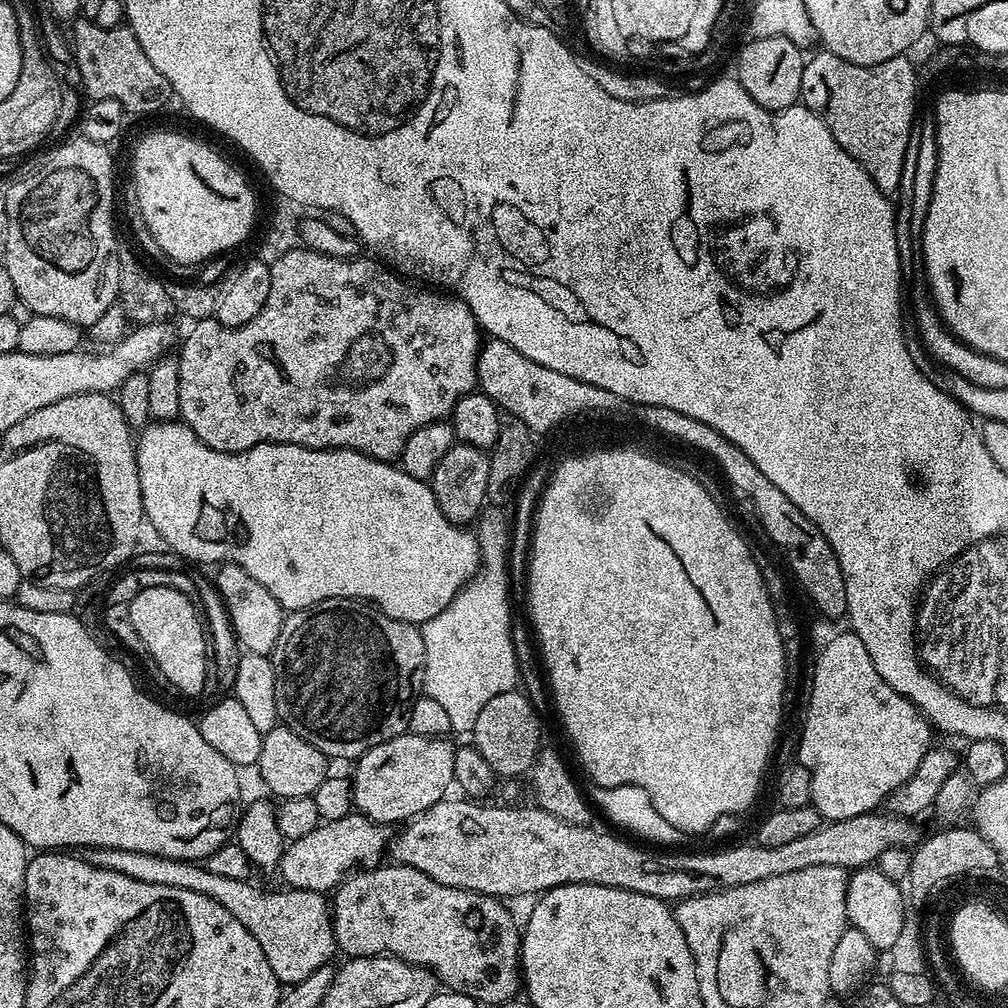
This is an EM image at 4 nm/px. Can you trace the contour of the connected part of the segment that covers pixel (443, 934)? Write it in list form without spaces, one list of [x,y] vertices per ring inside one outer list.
[[[388,862],[383,866],[361,870],[343,880],[331,897],[330,911],[336,947],[341,953],[345,952],[345,957],[385,954],[397,956],[400,960],[417,964],[419,968],[427,968],[449,992],[468,995],[484,1006],[503,1006],[522,988],[522,932],[518,927],[518,920],[516,924],[515,918],[508,913],[504,904],[507,903],[501,902],[495,896],[483,896],[480,892],[442,886],[442,882],[434,882],[434,878],[422,874],[422,870]]]

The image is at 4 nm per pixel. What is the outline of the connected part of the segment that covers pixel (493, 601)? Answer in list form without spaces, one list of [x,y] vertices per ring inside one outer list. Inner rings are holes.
[[[488,506],[481,511],[480,528],[475,529],[476,541],[480,543],[480,571],[442,614],[434,614],[420,628],[426,646],[423,695],[444,707],[456,734],[470,734],[478,714],[482,714],[482,706],[498,694],[513,691],[518,684],[517,641],[512,638],[512,608],[508,605],[510,520],[504,512],[500,506]]]

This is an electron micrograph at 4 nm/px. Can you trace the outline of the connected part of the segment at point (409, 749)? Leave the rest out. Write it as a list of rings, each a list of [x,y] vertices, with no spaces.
[[[405,734],[398,738],[390,738],[390,742],[382,742],[363,752],[355,761],[356,773],[351,773],[350,776],[355,811],[361,816],[370,818],[375,824],[400,826],[445,799],[449,795],[448,787],[453,787],[454,784],[454,754],[457,750],[457,745],[451,744],[450,741],[451,739],[442,736]]]

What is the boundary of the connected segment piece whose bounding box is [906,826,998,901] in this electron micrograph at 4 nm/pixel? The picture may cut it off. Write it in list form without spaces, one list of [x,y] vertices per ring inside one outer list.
[[[944,826],[944,829],[941,830],[941,832],[936,832],[933,834],[933,836],[928,836],[923,839],[921,839],[919,841],[919,843],[917,843],[915,845],[914,851],[912,852],[912,861],[910,862],[910,874],[908,875],[908,879],[906,881],[906,888],[907,891],[910,893],[911,896],[911,892],[912,891],[912,896],[914,899],[916,900],[920,900],[923,901],[925,898],[931,897],[933,895],[933,893],[935,893],[937,891],[936,888],[936,884],[940,884],[943,882],[944,879],[947,878],[947,876],[968,876],[971,874],[971,872],[988,872],[991,870],[992,867],[995,866],[995,864],[998,864],[998,857],[996,854],[996,851],[994,850],[994,846],[990,846],[990,842],[986,842],[986,838],[982,838],[979,834],[979,832],[976,831],[975,827],[972,826],[967,826],[968,828],[956,828],[956,827],[960,827],[960,826]]]

